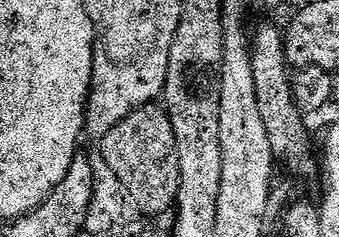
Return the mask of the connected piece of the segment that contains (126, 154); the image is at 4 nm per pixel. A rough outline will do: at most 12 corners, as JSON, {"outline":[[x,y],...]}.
{"outline":[[143,105],[99,155],[141,212],[177,202],[181,171],[164,107]]}

